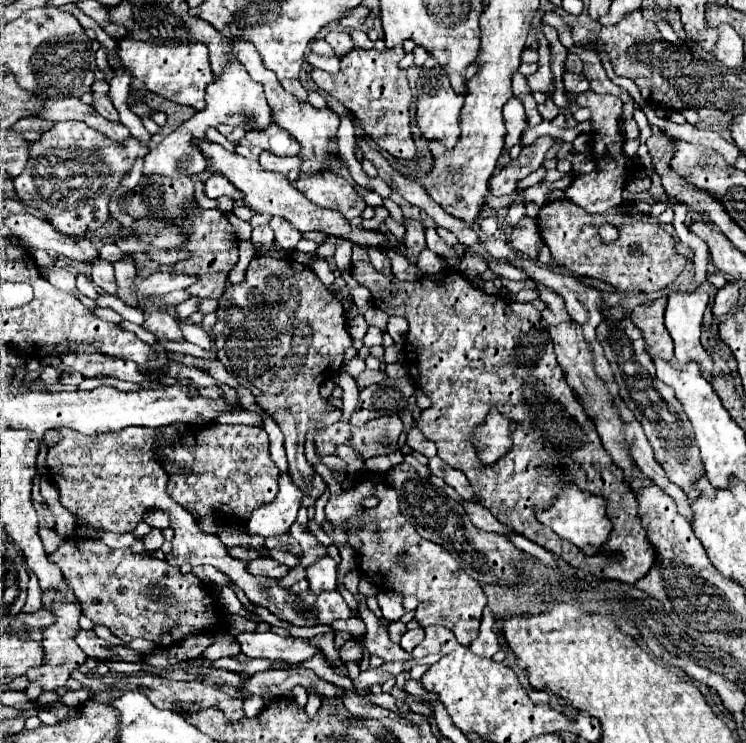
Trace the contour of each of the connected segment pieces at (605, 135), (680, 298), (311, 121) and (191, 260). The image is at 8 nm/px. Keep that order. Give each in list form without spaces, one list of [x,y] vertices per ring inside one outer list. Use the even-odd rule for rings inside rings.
[[[586,90],[582,94],[576,96],[576,104],[578,106],[584,106],[584,108],[590,108],[592,112],[592,128],[594,128],[594,150],[592,150],[592,156],[594,156],[594,170],[588,172],[588,174],[580,174],[572,180],[572,184],[564,190],[566,198],[570,202],[574,202],[576,206],[580,206],[582,210],[590,212],[590,214],[596,214],[596,212],[606,212],[614,206],[620,204],[620,194],[622,194],[622,182],[626,176],[630,176],[636,166],[632,164],[632,160],[624,154],[624,136],[622,136],[622,130],[620,130],[620,124],[622,124],[622,100],[616,98],[616,96],[610,96],[610,94],[596,94],[594,90]]]
[[[676,290],[668,294],[668,306],[666,306],[666,328],[674,340],[674,356],[678,360],[678,366],[684,366],[684,362],[694,360],[700,366],[700,372],[704,378],[710,380],[712,376],[712,358],[700,344],[700,326],[702,326],[702,314],[708,306],[708,294],[706,292],[684,292]]]
[[[234,38],[234,46],[236,46],[236,52],[238,52],[238,60],[246,66],[246,70],[250,72],[250,76],[264,86],[266,100],[268,100],[268,104],[274,110],[274,114],[272,114],[274,122],[280,128],[288,130],[300,142],[300,146],[302,146],[300,156],[304,158],[302,170],[308,170],[308,172],[312,172],[312,170],[324,170],[324,168],[328,168],[328,164],[332,164],[332,168],[342,166],[342,162],[334,162],[334,154],[328,150],[328,138],[336,136],[336,130],[338,130],[338,124],[340,124],[338,114],[334,114],[330,108],[318,110],[318,108],[314,108],[314,106],[310,106],[306,102],[298,102],[290,92],[286,92],[280,86],[280,82],[276,80],[276,74],[272,70],[266,70],[262,66],[262,60],[260,60],[260,56],[258,56],[258,52],[256,52],[256,48],[252,44],[244,42],[242,38]]]
[[[150,178],[148,182],[138,184],[128,192],[126,214],[132,218],[150,218],[180,230],[186,230],[186,242],[180,250],[186,250],[190,256],[172,264],[172,272],[196,276],[196,284],[188,286],[186,292],[198,298],[218,298],[228,280],[228,272],[238,262],[238,238],[220,210],[202,210],[194,204],[194,182],[190,178]]]

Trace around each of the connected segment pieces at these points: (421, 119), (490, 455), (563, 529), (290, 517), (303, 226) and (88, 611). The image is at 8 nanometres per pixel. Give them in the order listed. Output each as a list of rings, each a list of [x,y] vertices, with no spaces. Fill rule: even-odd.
[[[430,56],[420,72],[418,84],[416,84],[416,120],[420,126],[420,132],[424,138],[442,140],[444,146],[452,148],[456,144],[456,138],[460,136],[460,110],[464,106],[462,94],[456,94],[450,86],[450,80],[444,72],[444,68],[438,64],[434,56]]]
[[[490,412],[486,424],[470,436],[484,464],[494,464],[500,456],[504,456],[506,450],[510,450],[512,440],[508,432],[508,420],[500,412]]]
[[[576,486],[572,488],[564,488],[560,494],[558,494],[558,502],[554,502],[552,508],[548,510],[538,510],[538,520],[552,528],[560,538],[576,544],[578,548],[582,548],[586,554],[592,554],[592,552],[598,552],[600,546],[608,540],[608,534],[612,530],[612,524],[610,520],[606,518],[606,502],[604,498],[600,496],[592,496],[588,492],[582,492],[578,490]]]
[[[288,474],[280,476],[278,486],[280,486],[280,492],[274,498],[274,502],[260,506],[252,512],[252,516],[246,524],[248,536],[262,536],[264,540],[280,538],[280,536],[288,534],[290,526],[296,522],[302,494],[300,494],[298,486],[292,484]]]
[[[194,138],[192,144],[196,148],[202,150],[204,158],[208,160],[208,168],[212,172],[218,172],[222,176],[226,176],[242,194],[244,194],[244,202],[246,206],[250,206],[250,210],[254,212],[260,212],[260,214],[272,214],[272,216],[282,216],[286,218],[288,222],[292,222],[292,226],[296,226],[296,230],[300,232],[308,232],[308,230],[318,230],[318,232],[324,232],[324,234],[330,234],[330,236],[338,236],[338,238],[346,238],[354,244],[360,244],[360,246],[388,246],[386,244],[386,238],[384,234],[376,232],[376,230],[362,230],[362,228],[352,228],[346,218],[336,212],[336,210],[328,210],[328,208],[320,208],[312,202],[308,202],[308,198],[304,198],[298,190],[294,190],[294,186],[282,176],[282,174],[276,174],[276,172],[268,172],[264,170],[256,160],[246,160],[230,150],[226,150],[222,144],[216,144],[216,142],[210,142],[206,138]]]
[[[66,538],[58,550],[48,554],[48,560],[62,570],[78,602],[82,602],[82,614],[94,624],[108,626],[110,632],[124,644],[130,644],[134,638],[146,638],[158,646],[174,646],[188,634],[206,632],[208,628],[214,630],[224,624],[224,614],[214,602],[214,592],[202,586],[194,574],[182,574],[178,566],[168,564],[166,558],[160,560],[148,554],[134,554],[130,548],[114,550],[90,538]]]

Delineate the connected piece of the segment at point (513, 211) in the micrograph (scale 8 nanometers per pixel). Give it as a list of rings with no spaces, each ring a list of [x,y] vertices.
[[[516,204],[516,206],[510,206],[510,208],[508,208],[506,222],[508,222],[512,228],[516,228],[516,226],[518,226],[518,222],[520,222],[524,216],[526,216],[524,206],[522,206],[522,204]]]

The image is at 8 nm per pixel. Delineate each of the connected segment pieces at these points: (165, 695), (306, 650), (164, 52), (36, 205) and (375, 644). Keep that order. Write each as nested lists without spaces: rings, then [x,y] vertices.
[[[140,674],[140,676],[128,676],[126,680],[122,680],[120,690],[136,690],[142,692],[154,706],[160,708],[172,708],[174,712],[200,712],[206,708],[216,706],[218,710],[224,712],[224,716],[230,722],[238,722],[240,718],[244,718],[244,710],[242,710],[242,698],[232,698],[230,694],[222,692],[216,686],[204,684],[204,682],[172,682],[164,676],[156,676],[156,674]]]
[[[240,632],[236,640],[242,644],[242,652],[248,658],[268,658],[268,660],[286,660],[298,664],[312,658],[320,650],[300,638],[284,638],[274,632]]]
[[[122,38],[118,42],[118,56],[122,66],[150,92],[160,94],[176,104],[192,106],[196,110],[206,106],[204,90],[214,80],[214,74],[208,62],[208,48],[204,44],[156,46],[150,42],[134,42],[134,38]]]
[[[78,120],[56,122],[54,128],[44,132],[40,140],[32,142],[28,164],[24,168],[24,174],[14,178],[14,188],[16,188],[18,198],[30,210],[42,214],[44,220],[50,222],[60,234],[74,236],[74,238],[86,238],[92,232],[96,232],[110,218],[108,204],[120,184],[122,174],[130,172],[134,160],[138,156],[144,156],[146,152],[148,152],[148,146],[142,146],[136,138],[128,138],[128,142],[116,144],[108,136],[86,126],[84,122],[78,122]]]
[[[358,602],[358,607],[360,618],[364,620],[364,624],[366,624],[366,628],[368,628],[366,634],[364,634],[364,644],[366,644],[366,650],[368,650],[370,654],[376,654],[376,656],[380,656],[380,658],[386,660],[386,662],[408,660],[408,658],[412,658],[412,656],[406,654],[398,644],[390,642],[386,628],[380,626],[378,618],[370,612],[366,604]]]

